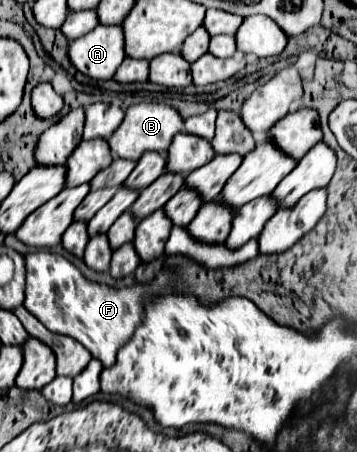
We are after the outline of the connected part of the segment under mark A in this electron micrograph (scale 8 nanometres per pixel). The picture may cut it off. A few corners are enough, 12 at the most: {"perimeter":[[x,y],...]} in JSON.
{"perimeter":[[97,25],[69,45],[81,73],[111,79],[125,59],[119,25]]}

